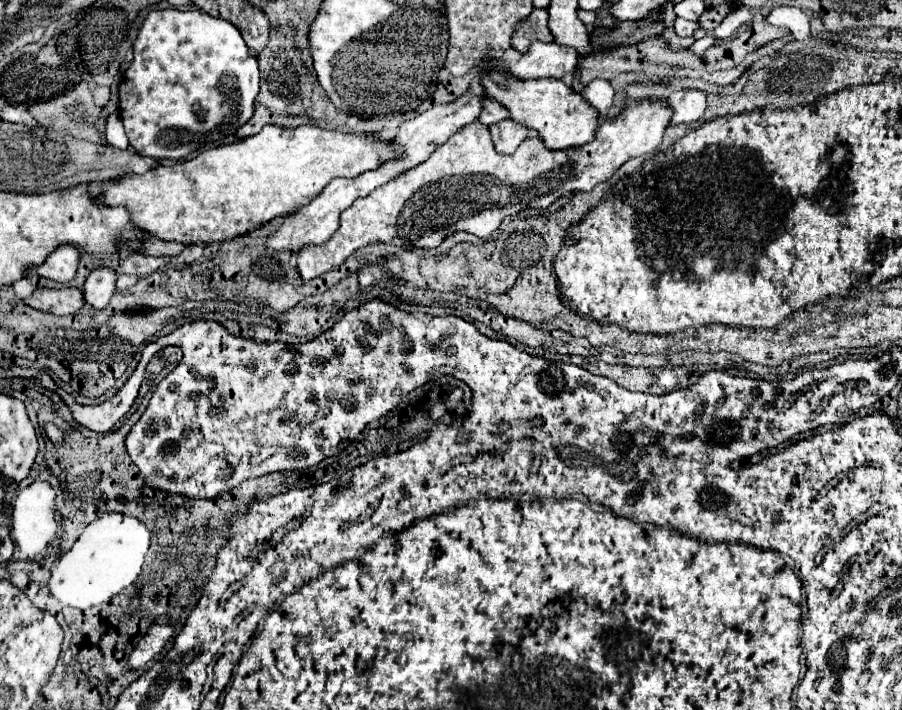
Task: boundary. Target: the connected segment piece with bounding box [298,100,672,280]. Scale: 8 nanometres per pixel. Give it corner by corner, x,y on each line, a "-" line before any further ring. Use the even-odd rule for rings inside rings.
626,100
622,114
604,120
596,138
580,148
554,152
546,150
538,136
530,136
510,156
498,154
492,148
488,126
474,122
436,148
428,162
410,168
346,208
340,214
340,228
328,242
298,252
300,276
314,280
338,268
358,248
374,242
436,248
454,232
470,232
486,240
506,216
526,208
548,208
566,192
588,192
612,178
624,162
652,152
662,142
670,114
664,100

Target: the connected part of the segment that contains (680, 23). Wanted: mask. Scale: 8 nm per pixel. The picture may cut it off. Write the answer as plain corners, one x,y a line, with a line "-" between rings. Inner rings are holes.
684,18
674,20
674,32
678,36
693,36
694,30
698,28
698,22
688,22

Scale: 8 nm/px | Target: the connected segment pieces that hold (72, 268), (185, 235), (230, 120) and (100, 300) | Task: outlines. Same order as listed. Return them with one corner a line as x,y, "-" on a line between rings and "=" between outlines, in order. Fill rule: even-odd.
60,246
56,248
56,252
52,252
52,256
48,256
48,260
42,266
34,268
34,272
42,278
66,284
76,276
78,262
80,262
80,252
76,248
=
270,124
254,136
228,146
206,150
188,162
178,162
174,166
156,166
140,176
124,176
120,184
110,186
102,194
100,202
108,206
126,206
132,222
160,240
184,244
222,242
234,236
242,236
274,218
298,212
312,198
316,198
334,178
354,178
362,172
378,170
384,162
398,156
398,146
394,146
392,142
378,142
368,134
342,134
318,128
314,124
304,124
298,128
282,128
278,124
=
152,10
138,30
138,38
134,42
134,60
120,82
120,120
134,152
154,160
180,160
194,154
196,148
206,146
208,140
212,142
212,138
236,134
254,114
258,82
260,72
256,54
250,52
234,24
212,18
202,10
-
178,116
184,116
184,128
178,126
=
96,268
84,282
82,294
86,304
90,304
94,310
102,310
108,306
116,284
116,272
110,268

